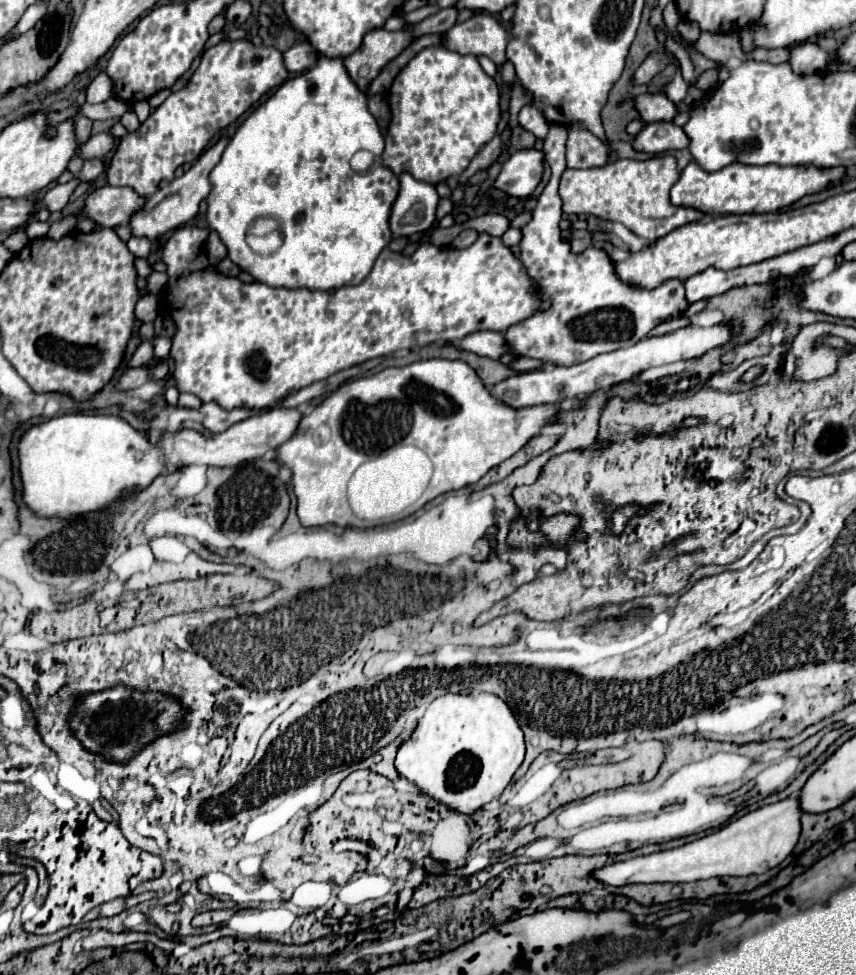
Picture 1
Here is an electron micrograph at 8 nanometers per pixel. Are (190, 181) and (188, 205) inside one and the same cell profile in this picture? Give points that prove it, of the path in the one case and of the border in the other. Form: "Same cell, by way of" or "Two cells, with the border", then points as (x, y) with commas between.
Same cell, by way of (187, 204)

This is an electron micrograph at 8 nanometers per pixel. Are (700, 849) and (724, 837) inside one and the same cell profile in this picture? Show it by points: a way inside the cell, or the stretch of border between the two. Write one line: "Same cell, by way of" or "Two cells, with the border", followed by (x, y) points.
Same cell, by way of (712, 842)

